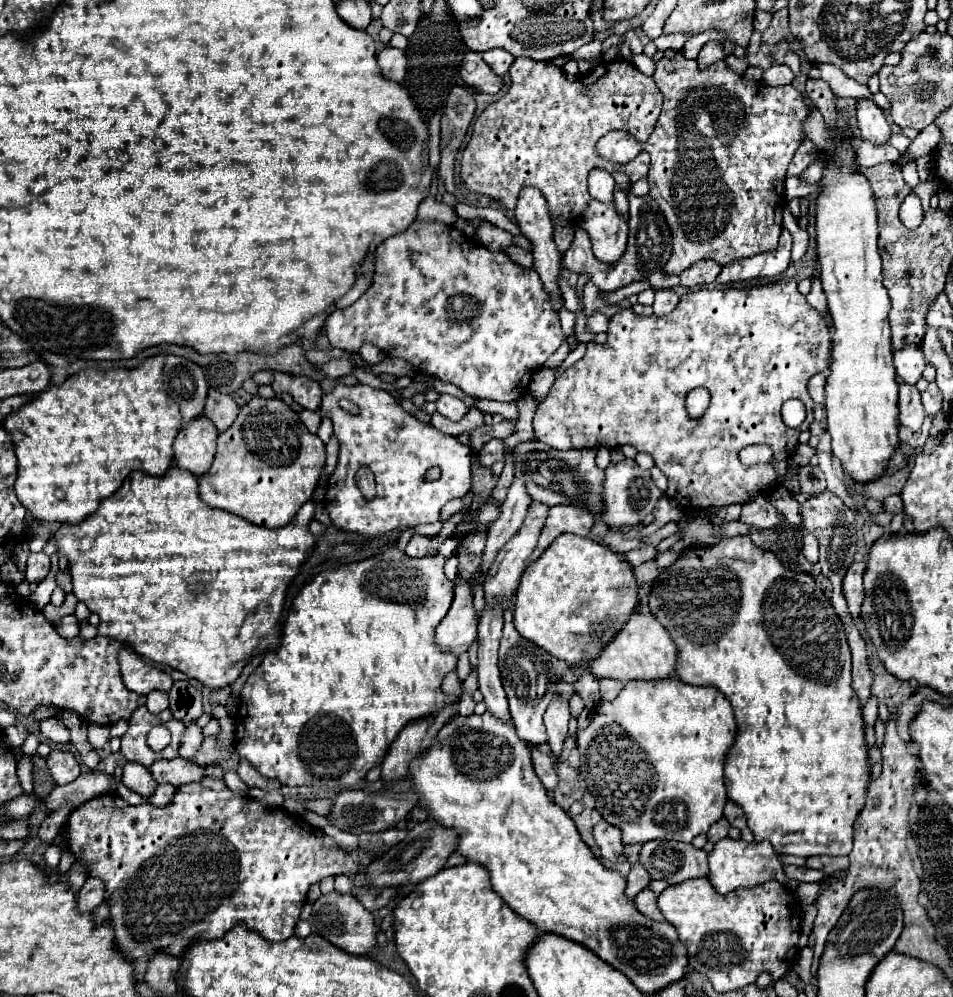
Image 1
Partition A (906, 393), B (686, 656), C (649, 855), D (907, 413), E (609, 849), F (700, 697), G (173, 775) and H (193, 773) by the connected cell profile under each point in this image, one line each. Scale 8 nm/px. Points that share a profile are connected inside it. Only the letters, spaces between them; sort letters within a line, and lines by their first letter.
A D
B
C
E
F
G H

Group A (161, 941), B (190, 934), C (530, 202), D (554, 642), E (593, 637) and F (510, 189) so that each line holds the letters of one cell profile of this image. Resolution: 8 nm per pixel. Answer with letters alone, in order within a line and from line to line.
A B
C
D E
F

